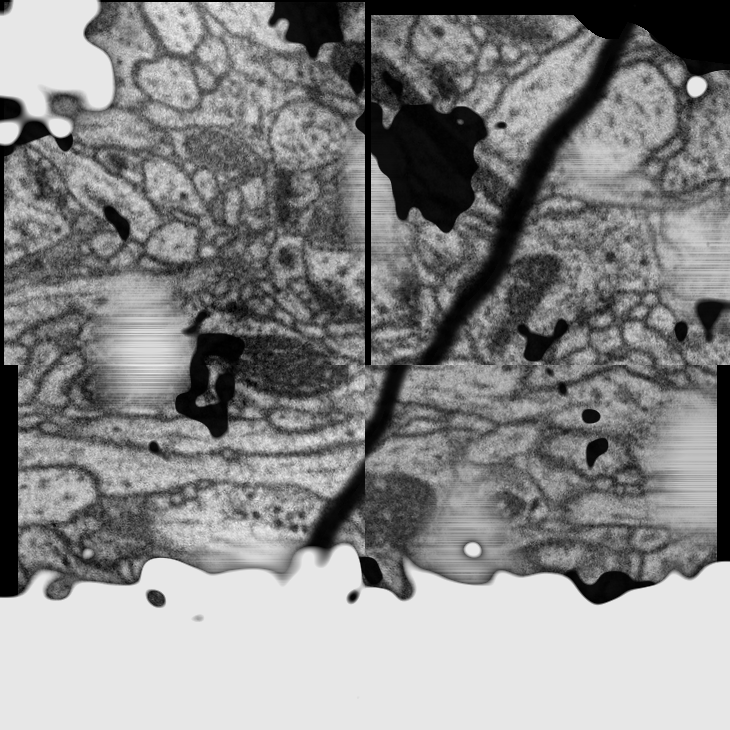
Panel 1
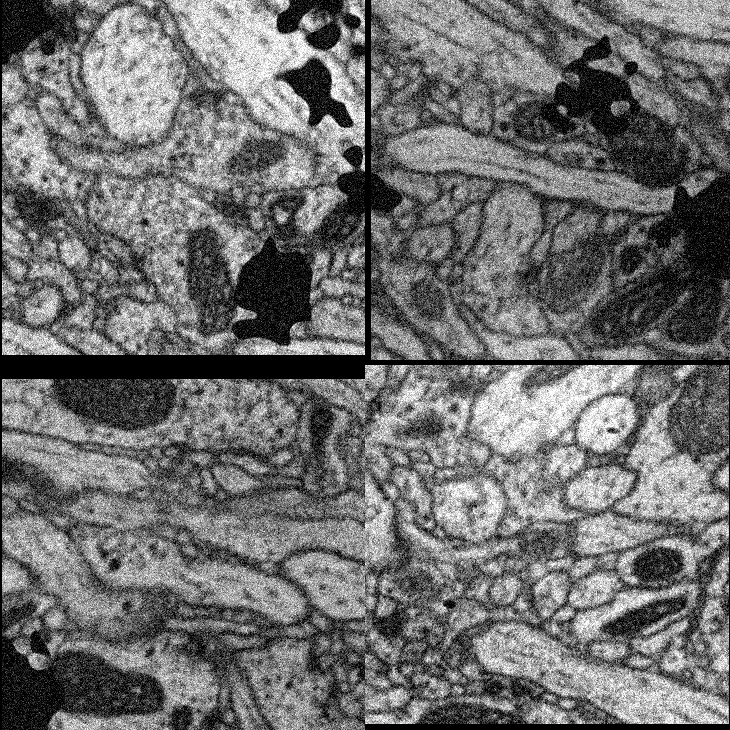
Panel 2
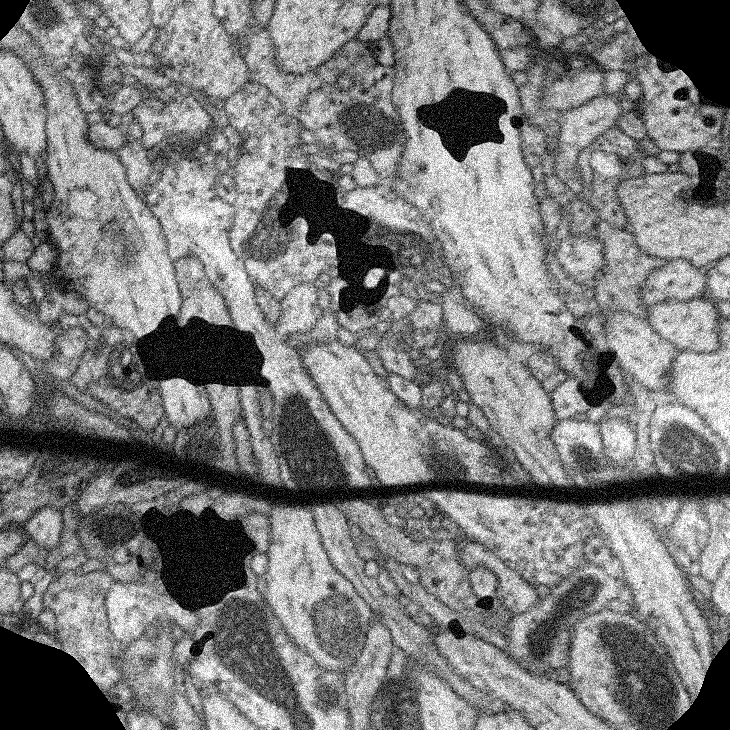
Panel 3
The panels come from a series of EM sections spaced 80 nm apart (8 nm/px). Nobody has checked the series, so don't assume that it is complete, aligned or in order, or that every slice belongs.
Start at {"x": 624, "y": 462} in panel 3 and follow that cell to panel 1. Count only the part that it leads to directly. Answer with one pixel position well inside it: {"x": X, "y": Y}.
{"x": 167, "y": 186}

